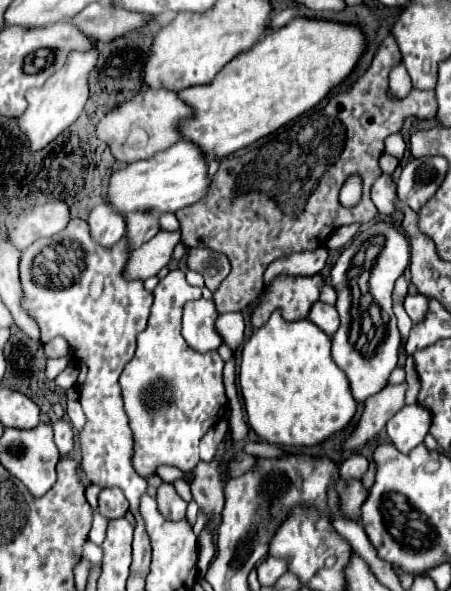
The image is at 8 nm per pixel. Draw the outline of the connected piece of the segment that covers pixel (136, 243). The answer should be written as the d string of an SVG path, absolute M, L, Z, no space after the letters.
M127 214L127 238L131 240L133 248L139 248L143 242L153 238L159 226L159 214Z

